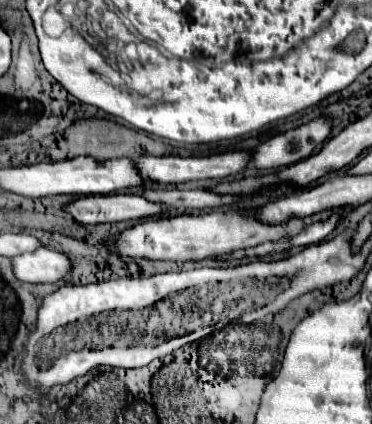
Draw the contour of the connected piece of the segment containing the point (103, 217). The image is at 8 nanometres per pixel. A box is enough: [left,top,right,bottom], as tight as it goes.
[62,194,166,224]

